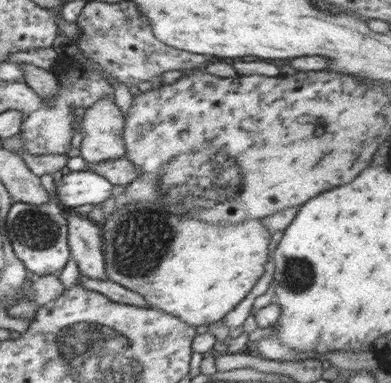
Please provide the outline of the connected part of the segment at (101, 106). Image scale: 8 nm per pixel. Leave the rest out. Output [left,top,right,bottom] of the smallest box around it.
[79,98,127,163]

